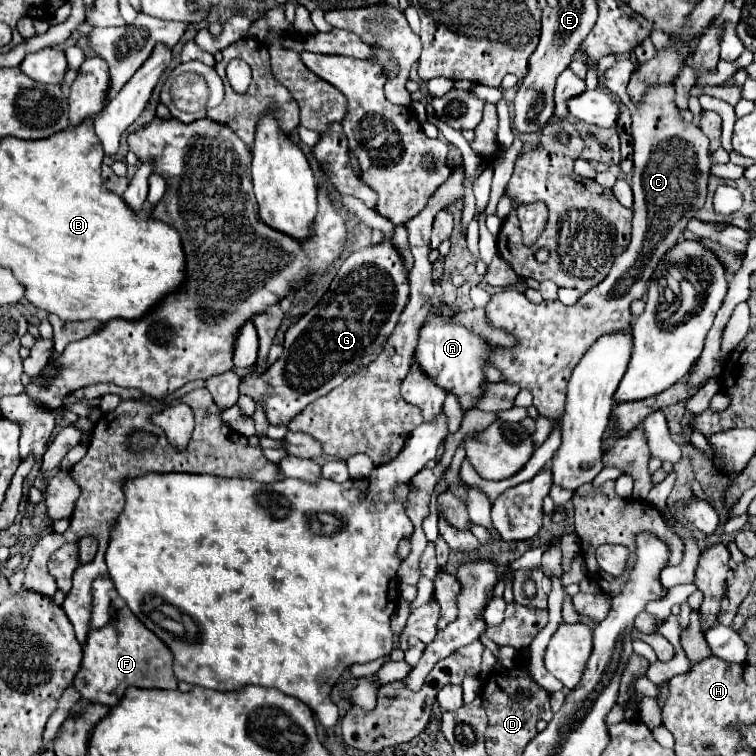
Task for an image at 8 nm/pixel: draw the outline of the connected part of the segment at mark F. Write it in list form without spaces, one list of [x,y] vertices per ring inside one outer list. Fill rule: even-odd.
[[[122,608],[106,626],[92,628],[88,632],[84,660],[78,674],[74,676],[72,686],[80,694],[80,700],[104,706],[114,706],[128,686],[174,690],[178,688],[178,678],[174,674],[174,654],[152,630],[134,618],[130,608]]]

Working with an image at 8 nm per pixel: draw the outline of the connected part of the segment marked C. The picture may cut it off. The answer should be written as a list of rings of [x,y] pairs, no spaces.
[[[618,60],[604,78],[606,86],[616,92],[632,112],[634,174],[630,186],[634,192],[634,228],[630,246],[614,260],[610,274],[598,286],[582,294],[572,306],[564,306],[560,300],[542,300],[540,304],[534,304],[516,290],[496,292],[486,304],[486,322],[506,330],[518,340],[518,344],[510,348],[492,344],[488,348],[488,362],[502,372],[504,382],[530,390],[538,414],[550,420],[562,416],[566,382],[590,342],[608,330],[630,328],[630,302],[642,298],[646,282],[658,262],[680,242],[690,218],[708,198],[708,138],[698,126],[682,122],[674,104],[674,84],[654,86],[646,92],[640,104],[632,104],[626,94],[626,84],[634,70],[630,60]]]

